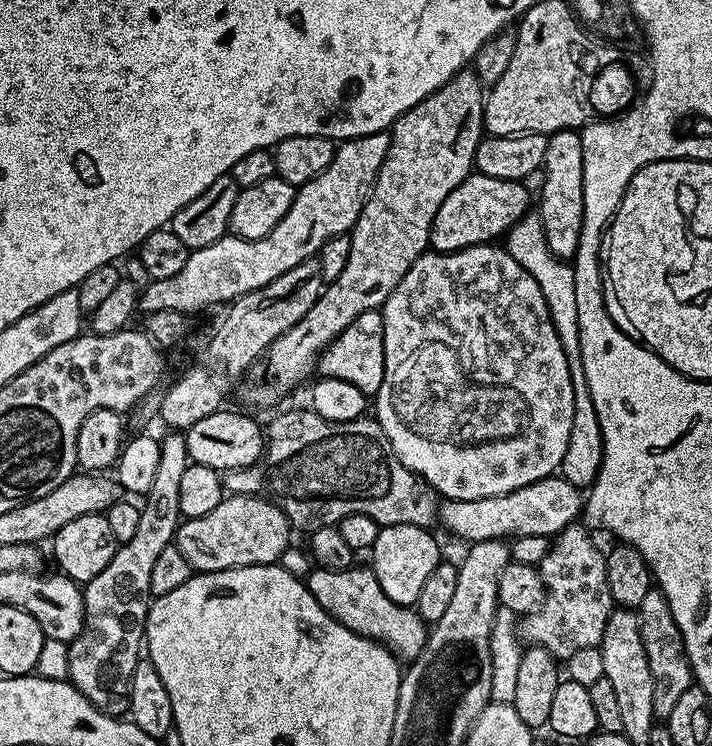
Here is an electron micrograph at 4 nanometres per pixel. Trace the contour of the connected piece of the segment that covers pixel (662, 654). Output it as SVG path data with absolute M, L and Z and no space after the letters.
M652 587L650 594L642 598L635 613L642 646L646 648L646 662L650 662L650 674L654 678L654 714L657 721L664 722L667 721L670 710L674 710L679 696L693 688L692 667L684 649L682 630L678 630L678 622L674 622L674 614L670 614L670 602L666 602L666 594L662 594L659 587Z

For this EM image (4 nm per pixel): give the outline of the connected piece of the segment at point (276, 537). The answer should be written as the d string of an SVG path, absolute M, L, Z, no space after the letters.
M225 495L222 502L218 502L218 506L214 506L214 510L210 510L210 514L202 514L202 518L187 518L181 523L176 530L176 539L174 541L176 548L182 550L182 554L186 554L186 562L190 562L190 566L196 572L217 572L218 570L230 570L231 568L241 568L242 566L250 566L251 564L274 564L279 561L281 554L288 549L290 541L288 540L294 535L294 529L289 524L286 514L278 505L272 504L263 496L234 496Z

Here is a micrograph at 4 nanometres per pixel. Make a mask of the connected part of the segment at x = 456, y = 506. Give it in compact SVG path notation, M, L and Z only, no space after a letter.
M553 474L534 482L530 486L522 486L518 490L510 490L510 494L498 494L492 498L474 498L473 500L445 500L438 504L438 520L445 524L456 536L461 536L467 542L478 540L504 540L508 536L548 536L556 533L570 524L577 523L582 516L582 492L566 481L559 474Z

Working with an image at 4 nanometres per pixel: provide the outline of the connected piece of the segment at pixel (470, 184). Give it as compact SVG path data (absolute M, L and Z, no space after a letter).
M471 173L442 202L431 226L429 245L433 251L454 252L503 237L529 208L530 195L523 183Z

